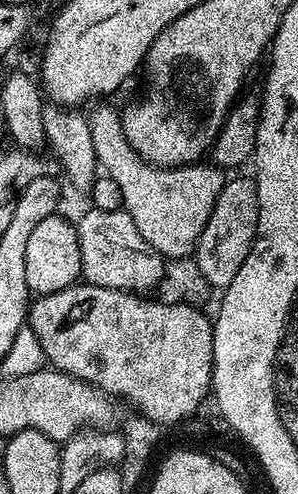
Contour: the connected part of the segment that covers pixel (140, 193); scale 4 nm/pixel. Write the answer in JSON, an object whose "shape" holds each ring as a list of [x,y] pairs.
{"shape":[[[105,104],[94,105],[92,107],[94,110],[88,111],[87,114],[91,128],[91,144],[95,144],[98,167],[103,171],[104,177],[115,180],[115,184],[119,184],[123,192],[122,207],[133,217],[135,228],[139,228],[139,236],[143,236],[143,240],[147,240],[151,248],[155,248],[166,260],[190,257],[196,251],[197,241],[203,228],[207,228],[207,220],[211,216],[211,208],[215,208],[215,200],[219,200],[219,192],[223,192],[227,181],[226,171],[216,164],[152,166],[129,147],[127,140],[121,134],[121,115],[118,107],[101,105]]]}

